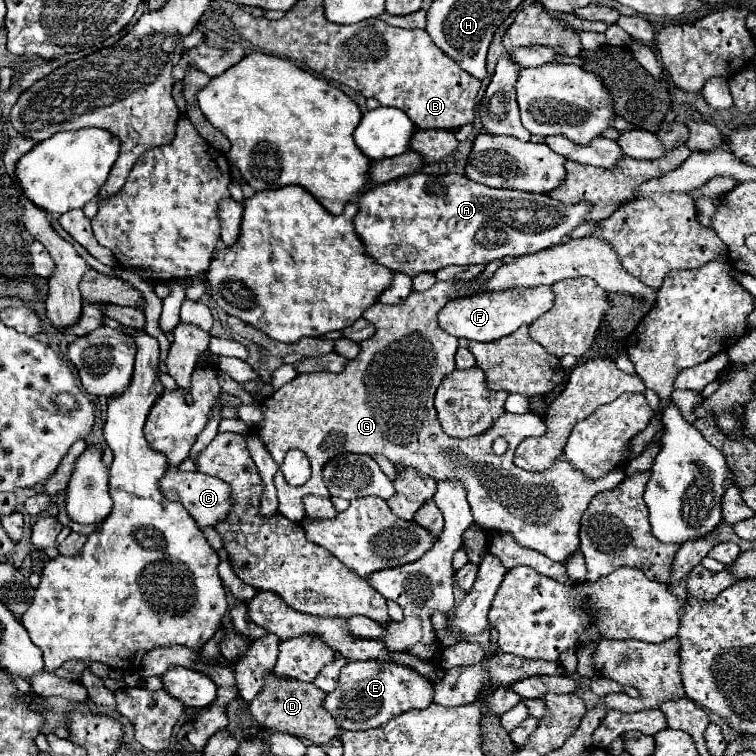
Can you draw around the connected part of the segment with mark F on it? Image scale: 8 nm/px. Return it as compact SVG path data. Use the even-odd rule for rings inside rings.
M535 287L535 289L513 289L499 291L497 295L471 295L461 297L453 303L447 303L441 309L439 323L445 331L455 337L465 337L471 341L497 341L523 325L531 325L543 313L553 307L553 291L551 287Z

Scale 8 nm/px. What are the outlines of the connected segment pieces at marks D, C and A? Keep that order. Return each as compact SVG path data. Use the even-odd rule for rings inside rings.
M269 671L265 675L265 685L259 691L259 695L249 703L249 717L259 723L265 731L281 731L295 735L299 739L305 739L315 745L325 745L333 741L339 735L339 725L335 723L333 715L323 707L325 691L315 687L313 683L305 683L299 679L287 679L275 675L275 671Z
M167 469L167 473L161 477L161 493L167 499L183 503L183 507L189 511L189 515L201 525L201 527L215 527L217 523L225 521L233 509L233 497L229 491L229 483L225 483L219 477L209 477L201 471L181 471L181 469Z
M413 173L395 179L385 185L367 189L359 199L359 215L355 217L355 231L363 239L367 253L391 271L401 271L411 277L423 271L437 271L447 265L475 265L491 263L495 259L519 257L536 253L561 243L565 237L579 227L591 211L591 203L565 205L549 195L513 191L513 189L491 189L487 185L471 181L467 175L427 175Z

